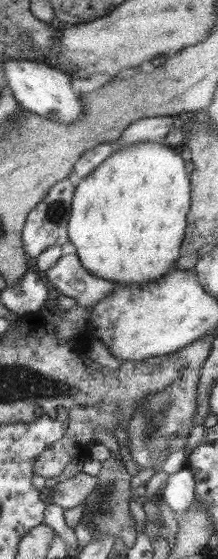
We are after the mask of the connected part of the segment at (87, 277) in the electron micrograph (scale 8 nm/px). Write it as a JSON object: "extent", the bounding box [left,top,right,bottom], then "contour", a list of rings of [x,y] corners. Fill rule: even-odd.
{"extent":[41,253,113,307],"contour":[[[73,253],[60,256],[52,267],[41,273],[41,277],[53,283],[59,293],[73,297],[77,307],[92,307],[109,297],[113,283],[87,272]]]}

